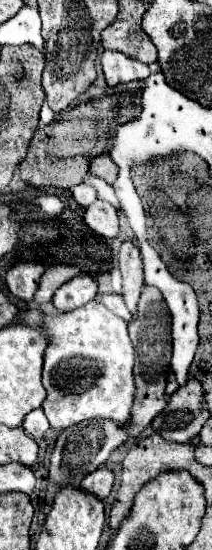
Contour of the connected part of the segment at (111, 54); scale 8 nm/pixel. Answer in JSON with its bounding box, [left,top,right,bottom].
[100,51,150,87]

